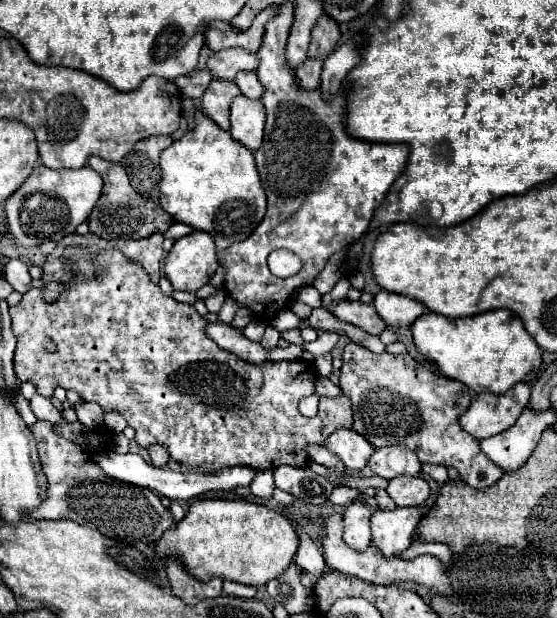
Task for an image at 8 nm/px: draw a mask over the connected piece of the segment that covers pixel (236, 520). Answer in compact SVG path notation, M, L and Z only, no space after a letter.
M204 499L190 505L186 517L178 525L170 527L164 539L158 539L156 549L162 551L164 557L180 557L186 569L200 581L220 577L262 587L270 579L280 577L282 571L286 571L294 561L300 545L296 525L302 525L298 517L286 517L284 513L268 509L266 505Z

